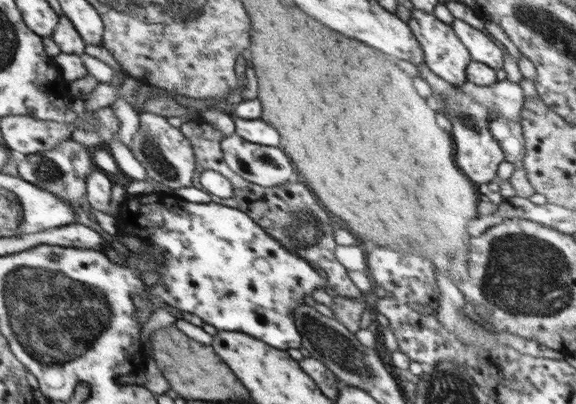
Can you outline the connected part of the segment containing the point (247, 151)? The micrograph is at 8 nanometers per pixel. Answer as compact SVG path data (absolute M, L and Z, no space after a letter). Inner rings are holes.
M234 133L229 138L223 138L221 150L222 154L224 154L224 162L226 162L228 168L241 178L244 178L244 181L263 187L272 187L285 186L287 183L296 182L300 178L300 174L294 170L290 158L280 148L253 144Z

